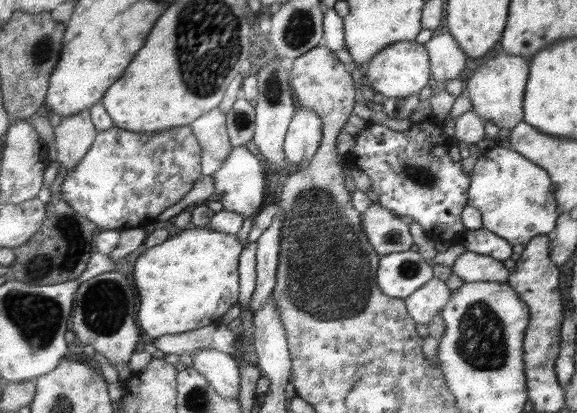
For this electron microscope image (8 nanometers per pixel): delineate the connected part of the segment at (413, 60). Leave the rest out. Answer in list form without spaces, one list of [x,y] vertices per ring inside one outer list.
[[[397,41],[381,49],[373,59],[367,62],[365,85],[371,87],[375,93],[381,93],[386,98],[397,96],[409,96],[419,93],[429,81],[430,57],[427,46],[417,41]]]

